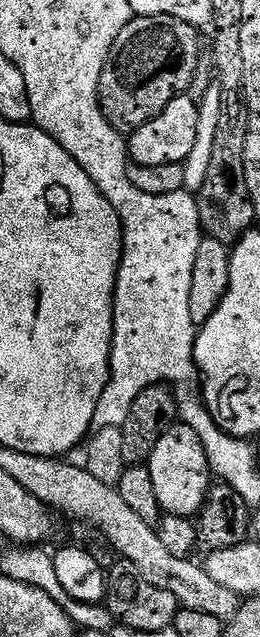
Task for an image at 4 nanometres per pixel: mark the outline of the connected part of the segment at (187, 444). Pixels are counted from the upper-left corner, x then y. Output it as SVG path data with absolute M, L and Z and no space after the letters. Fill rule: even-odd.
M179 421L168 428L166 434L154 445L154 453L146 461L150 477L154 480L154 493L161 512L169 515L199 515L208 499L208 488L213 486L212 467L208 464L202 437Z

